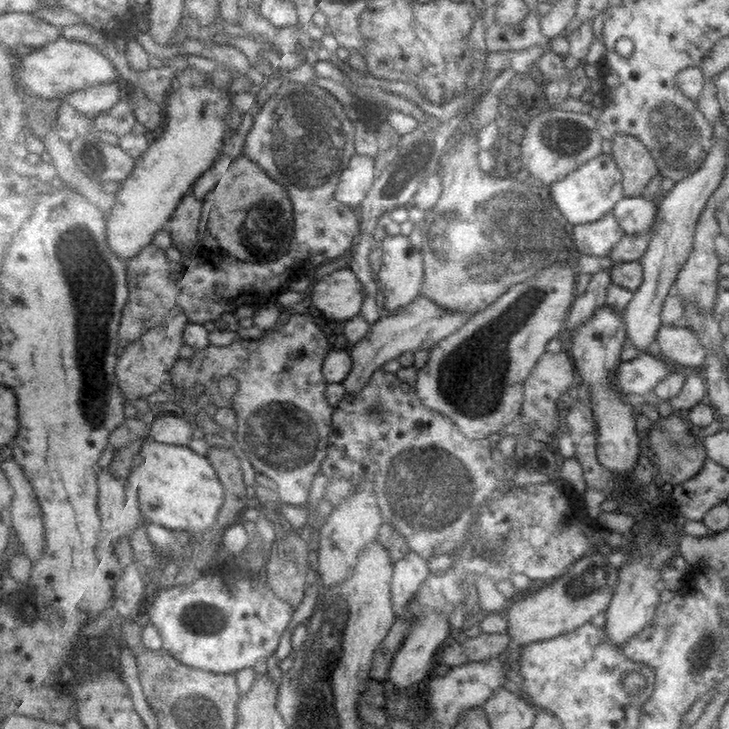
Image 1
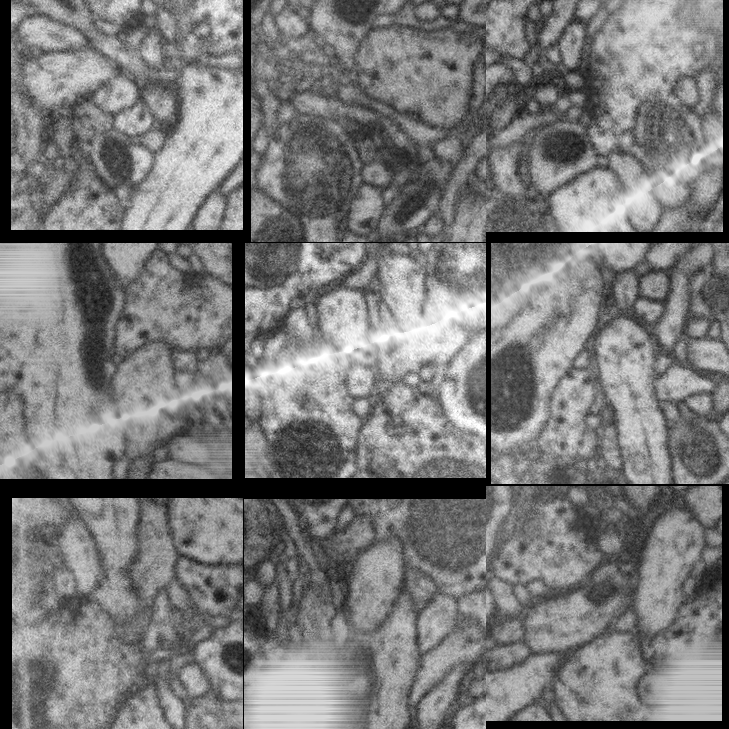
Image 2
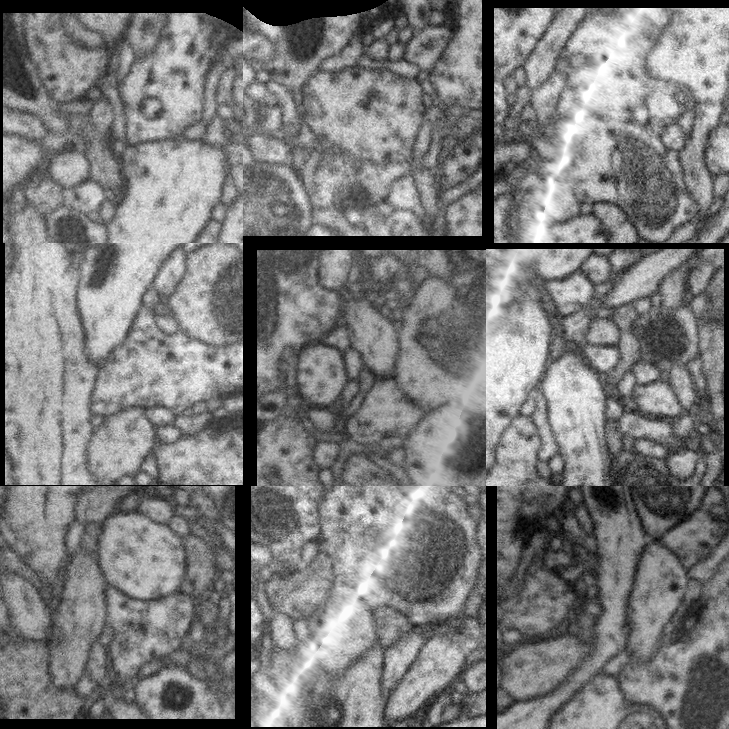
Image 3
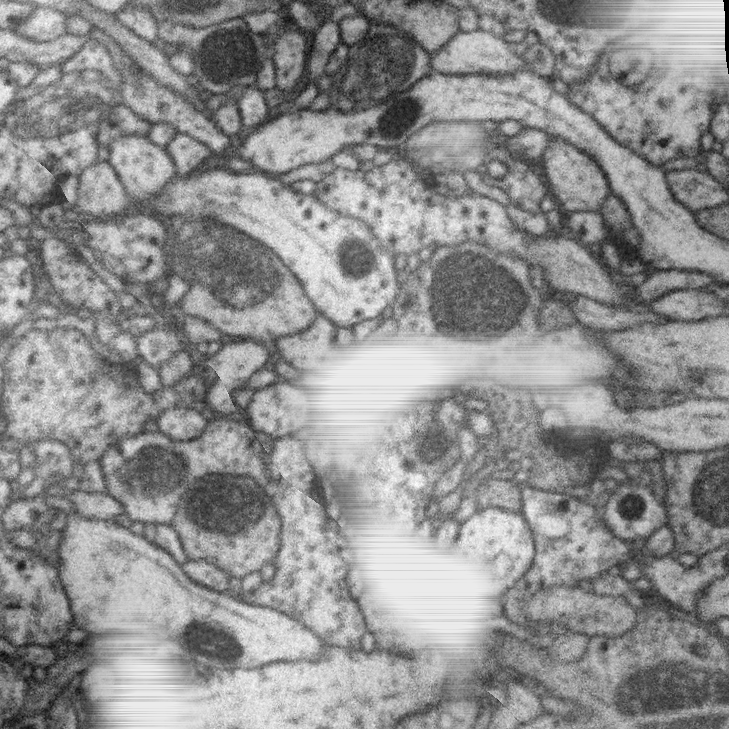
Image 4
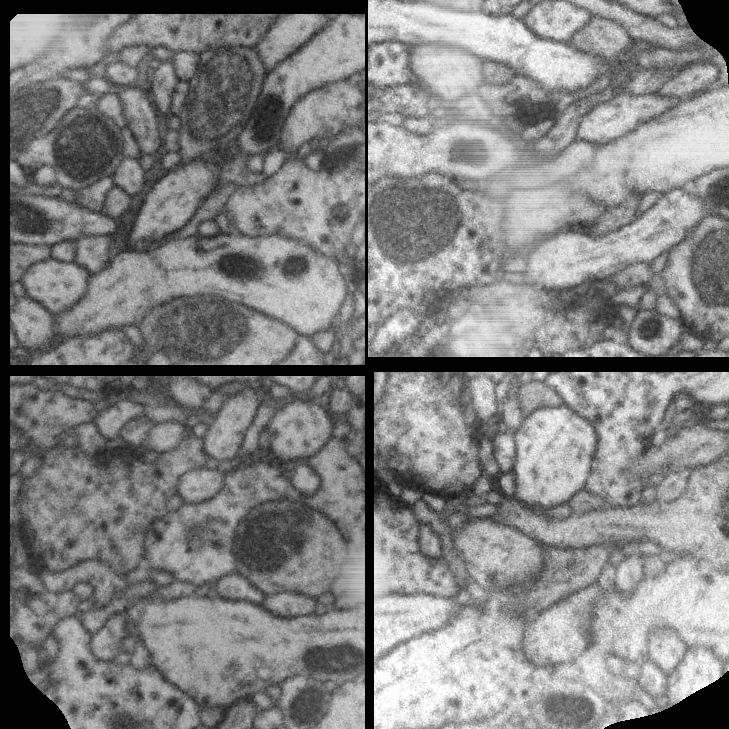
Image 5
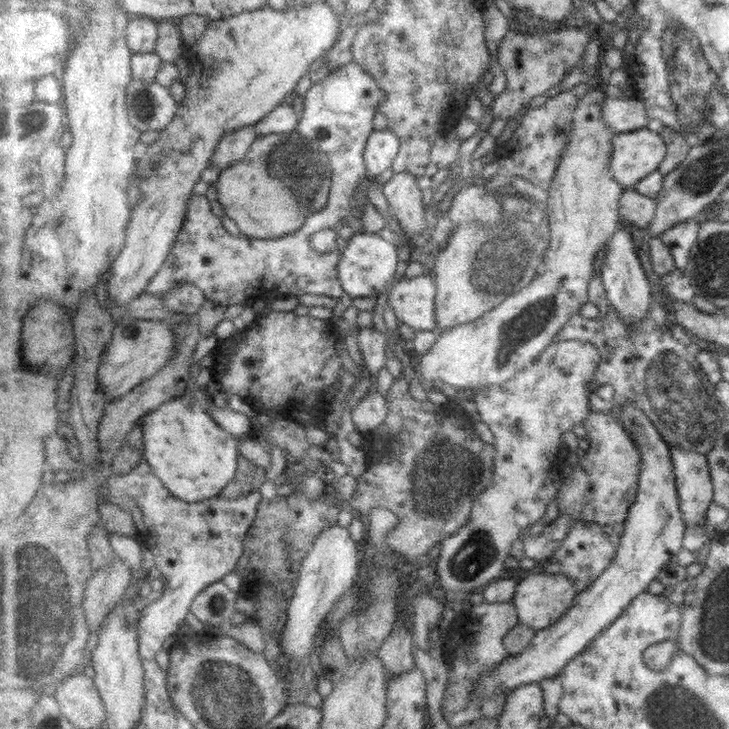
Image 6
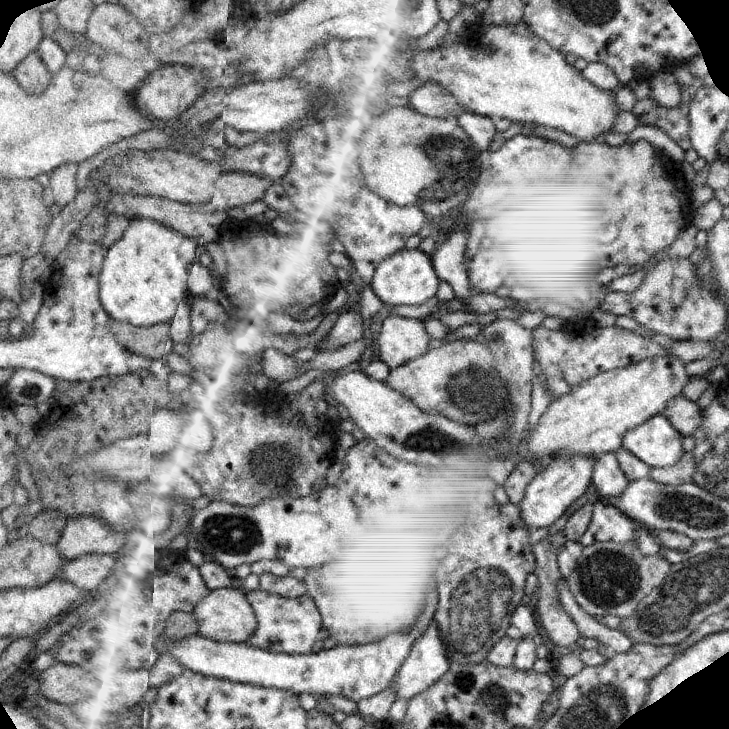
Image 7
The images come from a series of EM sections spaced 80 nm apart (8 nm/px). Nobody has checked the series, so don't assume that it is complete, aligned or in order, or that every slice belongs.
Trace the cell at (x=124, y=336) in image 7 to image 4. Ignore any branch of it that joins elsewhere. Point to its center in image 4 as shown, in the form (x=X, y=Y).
(x=498, y=491)

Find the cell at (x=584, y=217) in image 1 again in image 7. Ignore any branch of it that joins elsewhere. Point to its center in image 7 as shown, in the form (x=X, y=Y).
(x=657, y=444)

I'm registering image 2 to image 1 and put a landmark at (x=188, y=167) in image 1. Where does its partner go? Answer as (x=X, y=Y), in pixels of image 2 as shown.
(x=209, y=166)

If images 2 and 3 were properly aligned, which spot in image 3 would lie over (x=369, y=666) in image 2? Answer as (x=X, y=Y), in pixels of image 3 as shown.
(x=339, y=695)

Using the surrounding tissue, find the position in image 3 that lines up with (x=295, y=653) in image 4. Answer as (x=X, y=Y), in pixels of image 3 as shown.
(x=86, y=348)

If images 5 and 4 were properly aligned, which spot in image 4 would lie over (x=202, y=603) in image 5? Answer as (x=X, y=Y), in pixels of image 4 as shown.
(x=125, y=531)

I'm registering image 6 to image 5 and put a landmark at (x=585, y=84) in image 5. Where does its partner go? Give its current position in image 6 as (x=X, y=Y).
(x=454, y=696)

